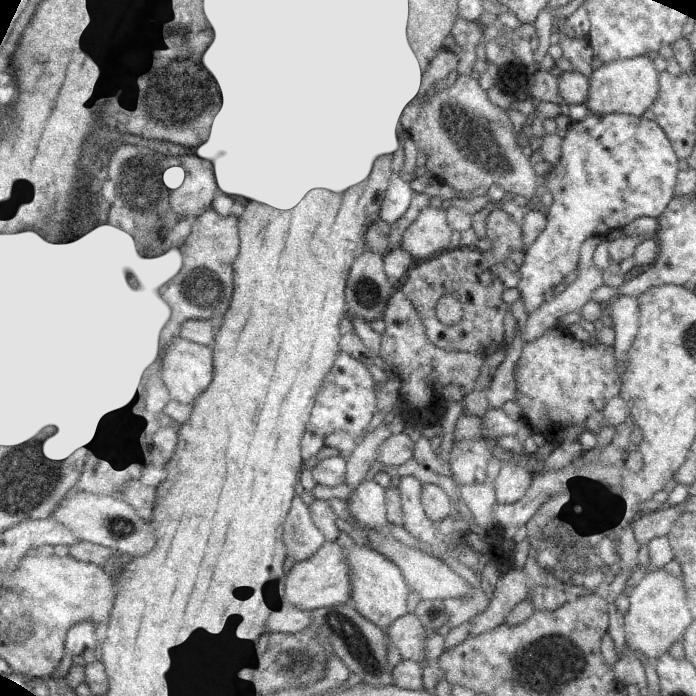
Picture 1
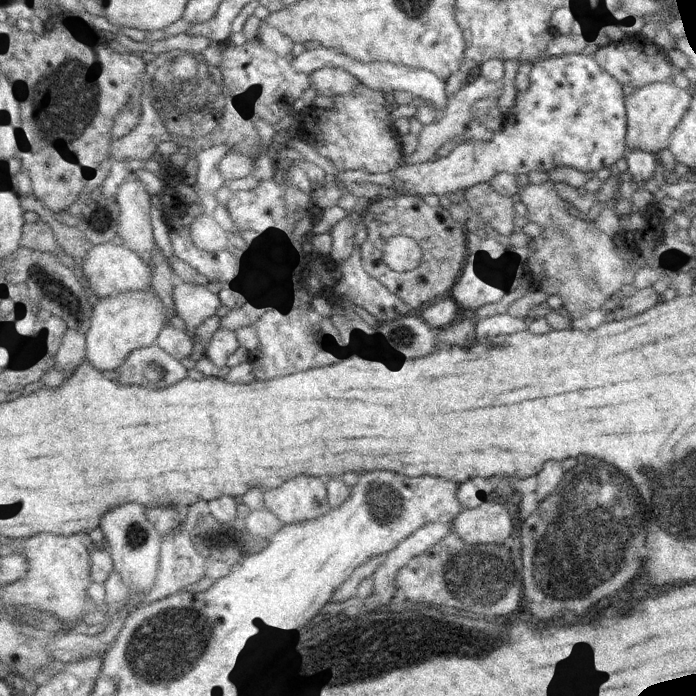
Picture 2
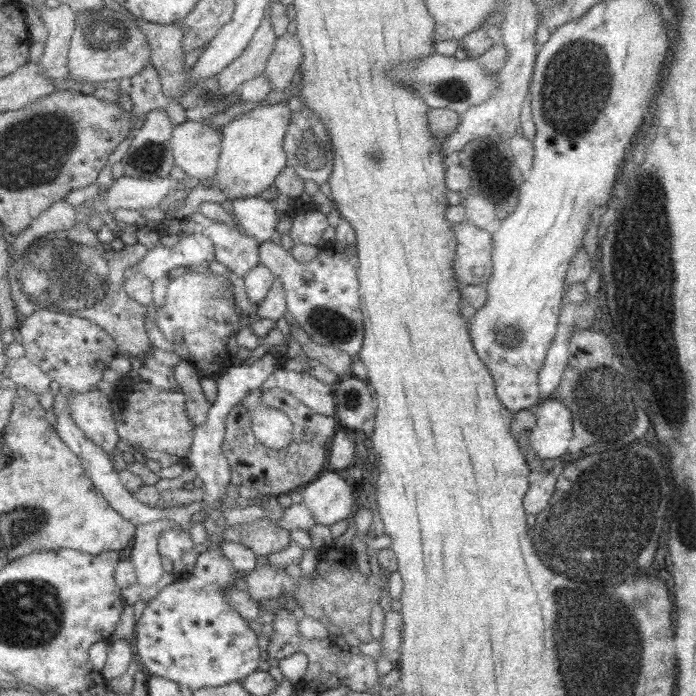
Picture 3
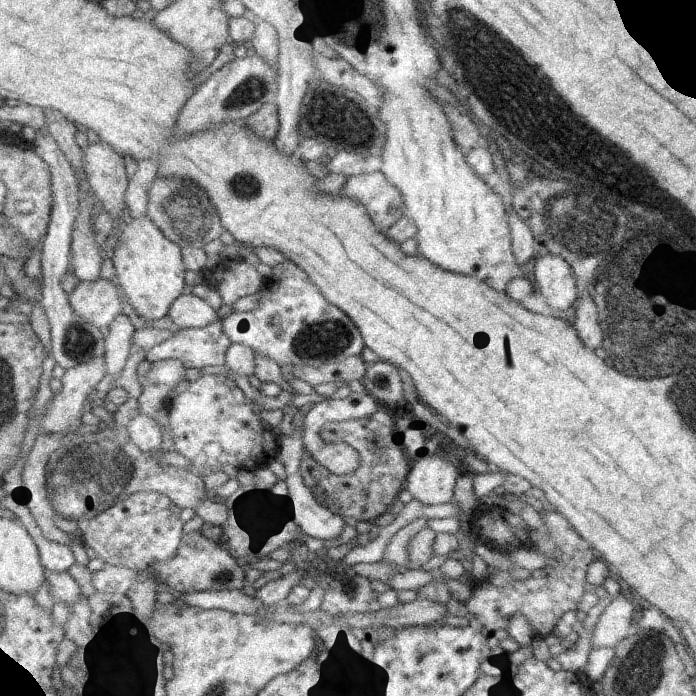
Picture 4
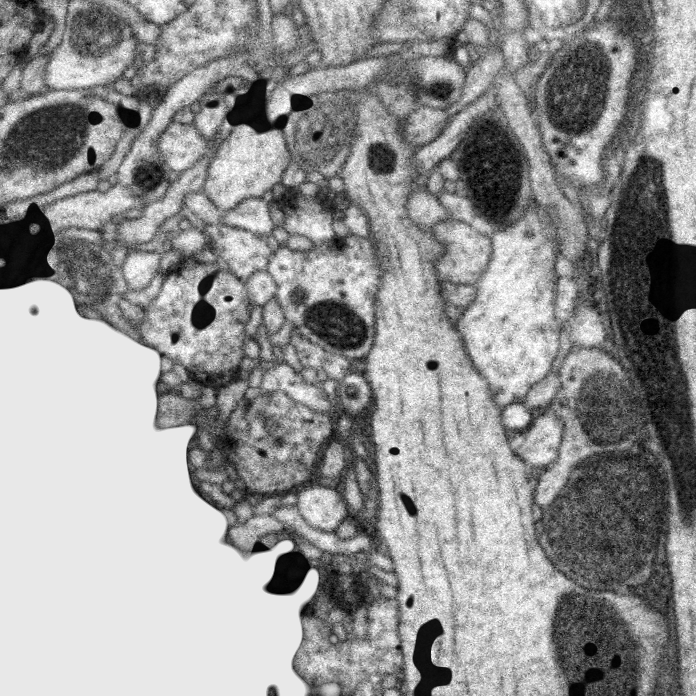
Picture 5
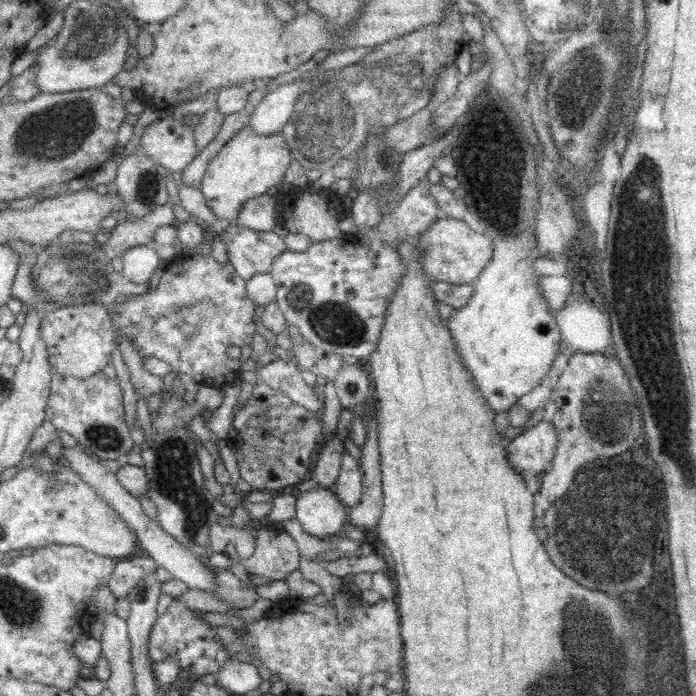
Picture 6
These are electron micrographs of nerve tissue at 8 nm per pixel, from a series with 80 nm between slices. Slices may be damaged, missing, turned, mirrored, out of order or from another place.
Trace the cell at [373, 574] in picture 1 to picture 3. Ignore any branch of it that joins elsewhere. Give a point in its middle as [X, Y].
[195, 146]

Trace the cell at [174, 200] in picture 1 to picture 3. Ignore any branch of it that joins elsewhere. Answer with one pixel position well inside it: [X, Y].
[551, 438]

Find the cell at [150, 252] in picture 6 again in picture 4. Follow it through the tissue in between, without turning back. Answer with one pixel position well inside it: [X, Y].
[143, 432]

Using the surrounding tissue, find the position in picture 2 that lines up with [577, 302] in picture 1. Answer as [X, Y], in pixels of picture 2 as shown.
[430, 129]

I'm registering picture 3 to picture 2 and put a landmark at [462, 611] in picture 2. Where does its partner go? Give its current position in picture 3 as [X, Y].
[634, 376]

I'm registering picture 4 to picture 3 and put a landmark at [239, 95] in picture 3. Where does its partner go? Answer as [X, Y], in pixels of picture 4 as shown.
[99, 229]

